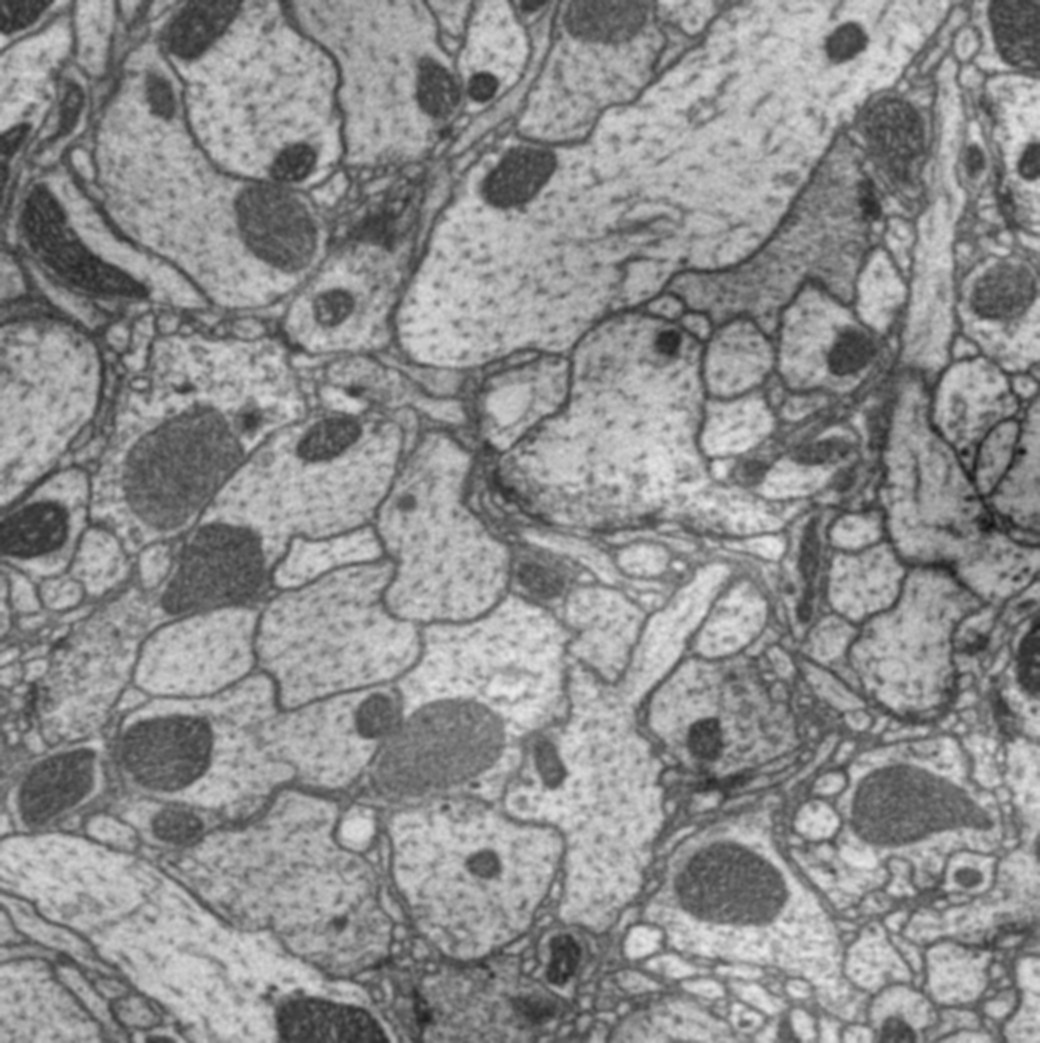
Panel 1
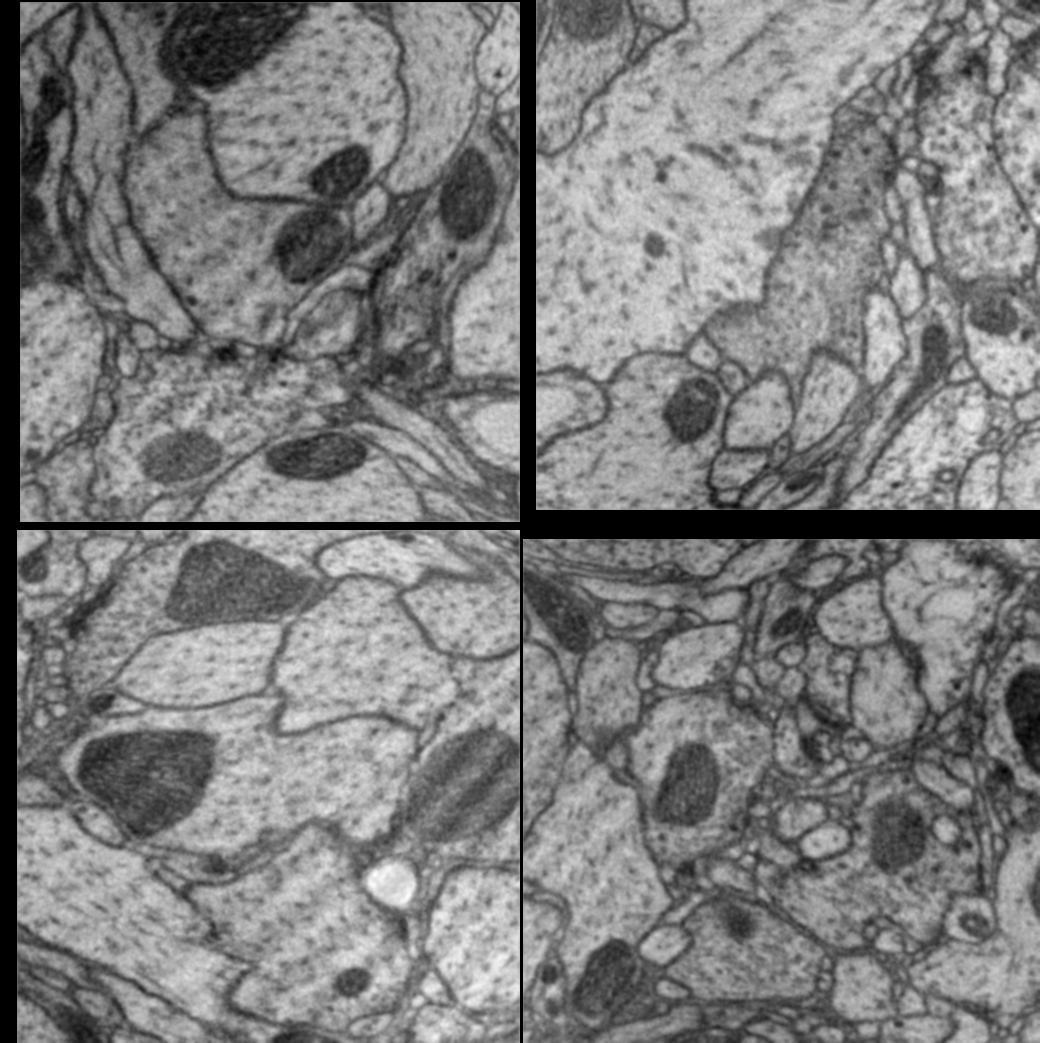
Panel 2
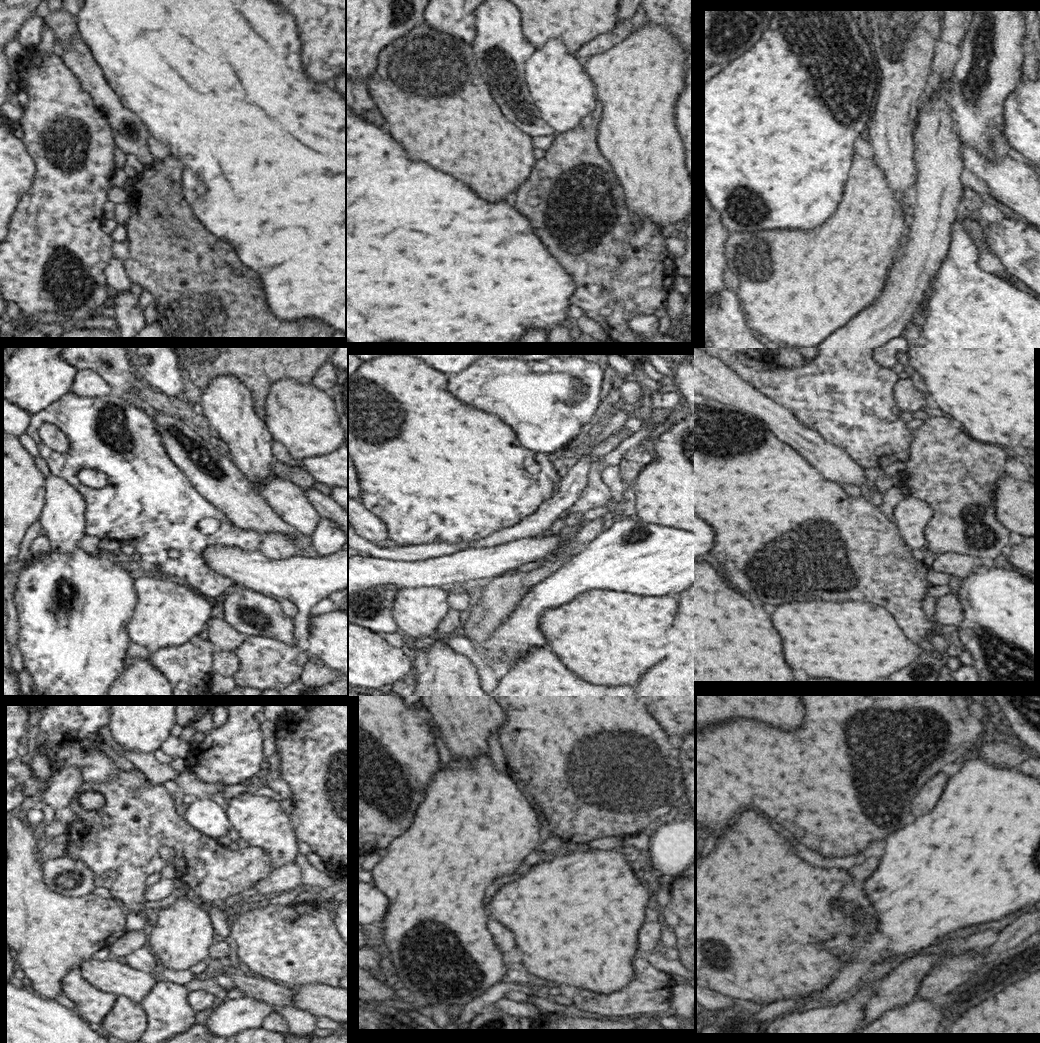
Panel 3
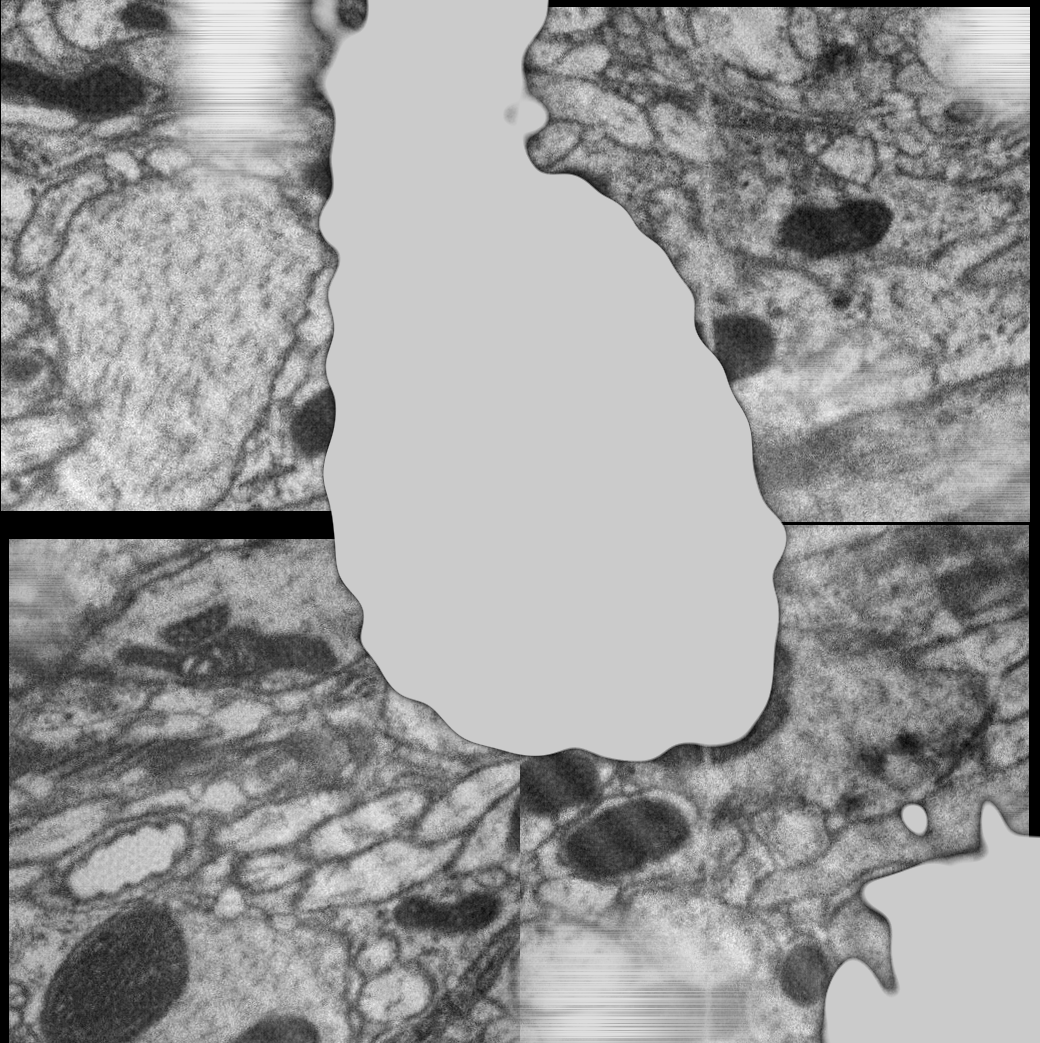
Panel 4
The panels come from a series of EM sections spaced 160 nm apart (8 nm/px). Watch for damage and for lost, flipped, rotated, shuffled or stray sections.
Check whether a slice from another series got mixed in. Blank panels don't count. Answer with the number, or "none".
4

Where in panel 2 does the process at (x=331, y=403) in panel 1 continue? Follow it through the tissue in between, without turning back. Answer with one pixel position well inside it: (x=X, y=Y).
(x=398, y=443)

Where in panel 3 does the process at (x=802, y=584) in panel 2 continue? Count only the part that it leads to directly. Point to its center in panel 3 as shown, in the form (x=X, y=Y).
(x=305, y=580)

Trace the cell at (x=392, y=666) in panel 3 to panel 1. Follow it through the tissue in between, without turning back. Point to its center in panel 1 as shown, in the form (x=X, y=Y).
(x=743, y=612)

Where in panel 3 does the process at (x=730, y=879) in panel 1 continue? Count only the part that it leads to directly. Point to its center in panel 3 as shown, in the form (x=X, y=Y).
(x=296, y=945)

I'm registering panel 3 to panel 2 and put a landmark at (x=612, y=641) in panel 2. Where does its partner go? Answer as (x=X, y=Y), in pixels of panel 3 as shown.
(x=437, y=631)

